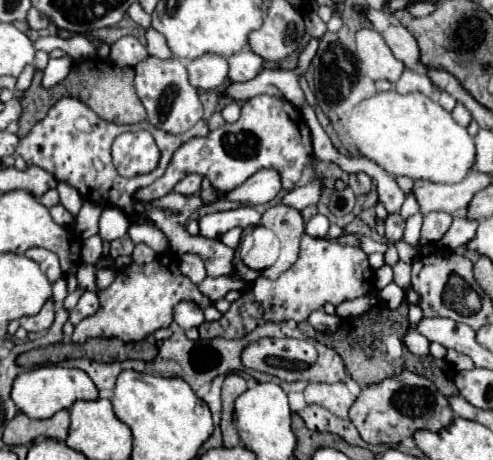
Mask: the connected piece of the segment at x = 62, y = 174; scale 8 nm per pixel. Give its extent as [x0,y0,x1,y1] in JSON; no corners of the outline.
[16,97,210,225]

